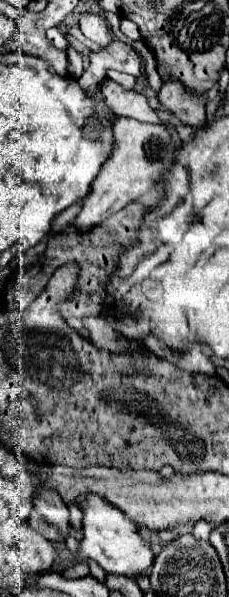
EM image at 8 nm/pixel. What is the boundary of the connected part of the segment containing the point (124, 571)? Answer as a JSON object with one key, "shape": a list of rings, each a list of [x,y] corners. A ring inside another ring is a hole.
{"shape":[[[86,497],[80,507],[84,513],[84,539],[80,543],[82,561],[96,561],[108,575],[124,575],[136,579],[138,575],[148,573],[154,563],[154,553],[150,549],[150,543],[138,533],[136,525],[132,525],[132,521],[124,517],[124,513],[116,513],[112,505],[96,501],[96,497]]]}

